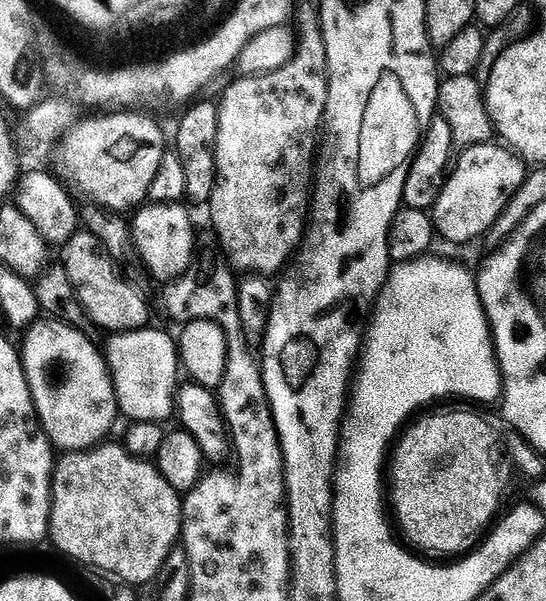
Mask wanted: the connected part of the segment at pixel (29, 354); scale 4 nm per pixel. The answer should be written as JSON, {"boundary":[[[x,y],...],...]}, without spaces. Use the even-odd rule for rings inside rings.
{"boundary":[[[59,318],[49,319],[49,324],[37,322],[27,329],[22,344],[24,371],[28,373],[28,384],[32,387],[32,396],[36,399],[37,411],[46,417],[46,427],[57,449],[65,453],[82,452],[97,447],[109,439],[116,419],[121,419],[120,398],[116,392],[116,381],[112,377],[111,367],[105,353],[75,324],[69,324]]]}

